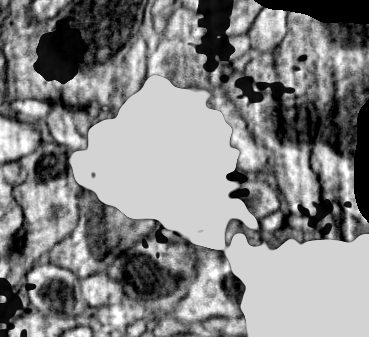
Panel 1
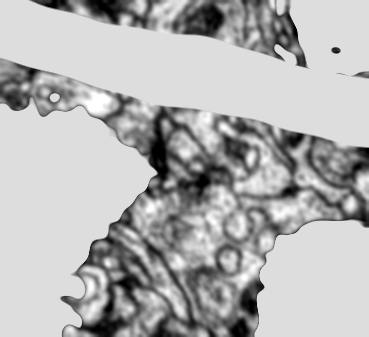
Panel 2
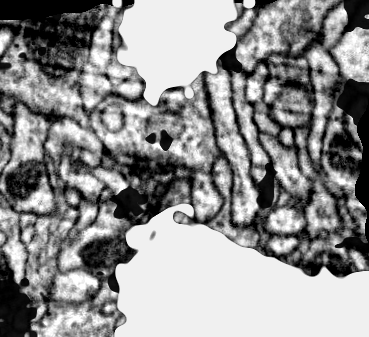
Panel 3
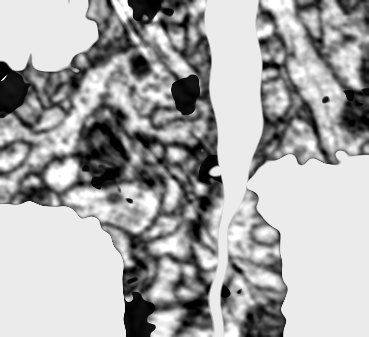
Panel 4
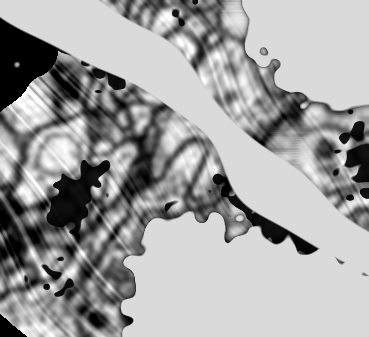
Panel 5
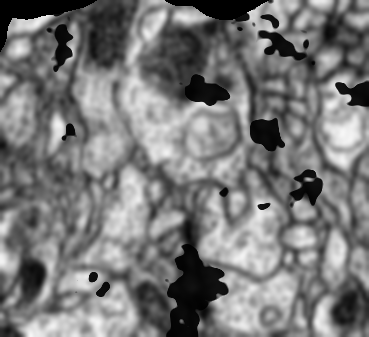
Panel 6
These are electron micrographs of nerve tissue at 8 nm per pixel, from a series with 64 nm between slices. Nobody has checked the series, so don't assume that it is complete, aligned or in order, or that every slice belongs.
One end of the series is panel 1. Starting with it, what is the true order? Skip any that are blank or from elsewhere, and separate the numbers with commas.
1, 4, 3, 2, 5, 6

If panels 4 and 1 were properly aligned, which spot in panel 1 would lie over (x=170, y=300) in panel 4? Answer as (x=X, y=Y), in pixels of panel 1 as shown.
(x=59, y=123)

